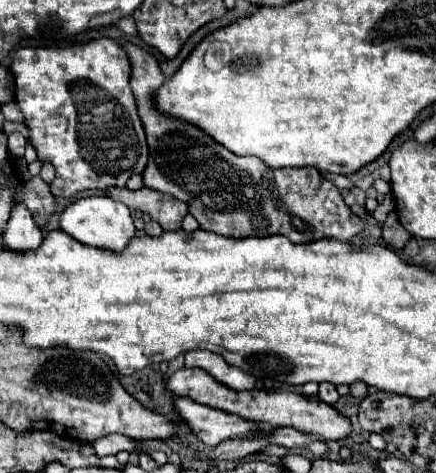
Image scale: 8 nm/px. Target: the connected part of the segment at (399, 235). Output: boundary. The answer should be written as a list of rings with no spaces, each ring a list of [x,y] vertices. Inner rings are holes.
[[[390,215],[390,219],[382,227],[382,241],[386,245],[392,245],[395,249],[400,250],[403,249],[410,239],[412,239],[412,235],[400,225],[396,215]]]

